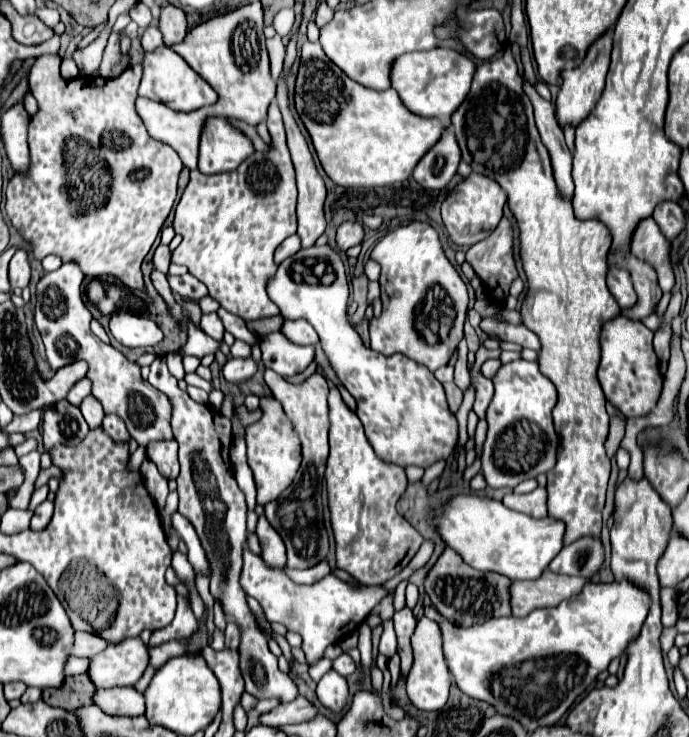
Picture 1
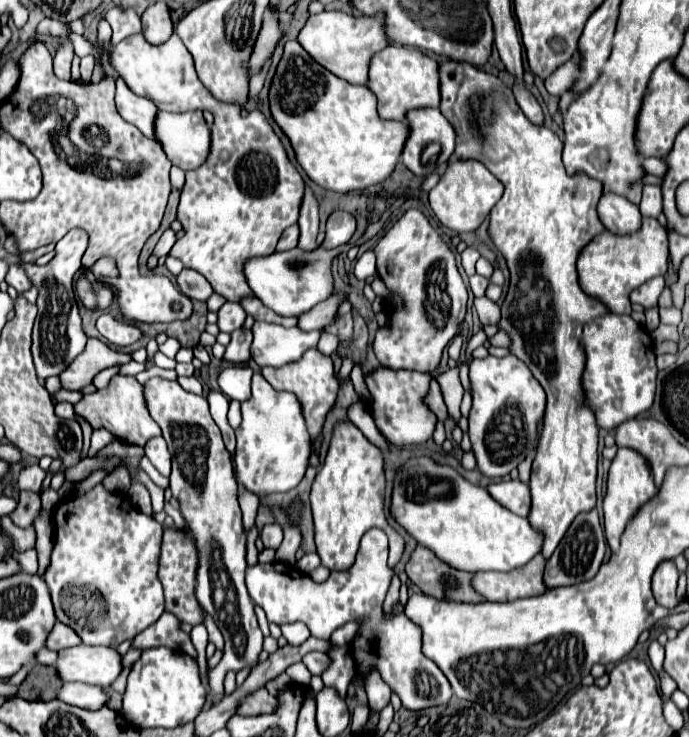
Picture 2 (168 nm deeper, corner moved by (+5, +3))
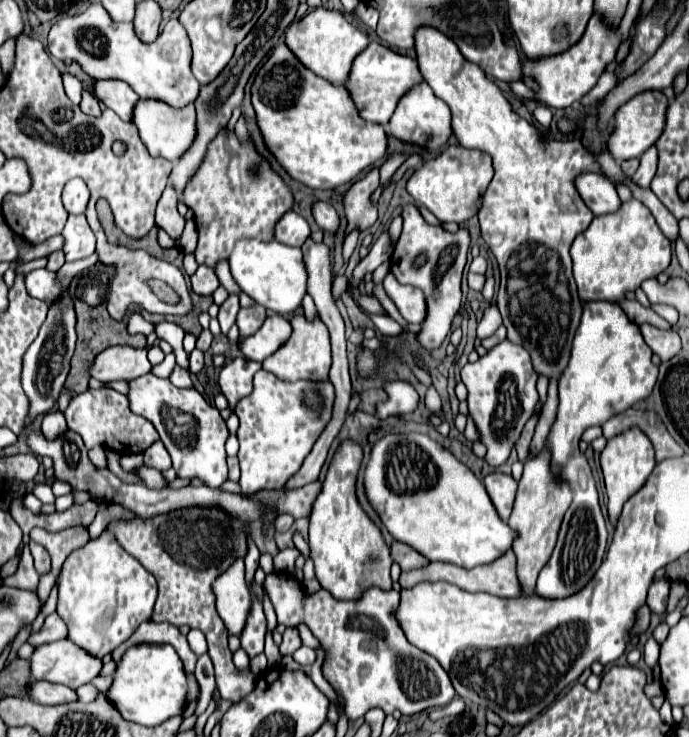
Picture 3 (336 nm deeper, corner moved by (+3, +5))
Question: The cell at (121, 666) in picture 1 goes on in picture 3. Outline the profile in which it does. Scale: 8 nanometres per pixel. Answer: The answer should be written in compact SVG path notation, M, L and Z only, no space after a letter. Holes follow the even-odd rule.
M62 639L36 647L32 655L32 677L78 689L102 671L102 659L84 653L76 643Z

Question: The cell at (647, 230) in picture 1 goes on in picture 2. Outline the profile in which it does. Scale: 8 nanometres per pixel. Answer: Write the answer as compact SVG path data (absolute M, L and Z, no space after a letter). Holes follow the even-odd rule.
M606 191L600 195L600 201L598 201L598 217L602 219L602 225L608 231L614 231L618 235L636 231L638 223L642 219L642 215L634 203L630 203L622 195L606 193Z

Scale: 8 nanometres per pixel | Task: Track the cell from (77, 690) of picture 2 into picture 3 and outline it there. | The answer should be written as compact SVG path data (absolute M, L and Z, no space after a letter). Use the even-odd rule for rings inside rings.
M32 681L28 689L28 697L44 703L44 705L58 705L58 703L72 703L78 699L76 691L66 685L56 685L48 681Z

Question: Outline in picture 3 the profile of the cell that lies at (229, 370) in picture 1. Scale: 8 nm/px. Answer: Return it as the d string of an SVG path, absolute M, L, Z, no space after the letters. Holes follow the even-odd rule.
M254 305L250 309L240 309L238 313L238 329L240 329L240 337L250 337L252 333L256 333L256 329L260 329L260 325L264 323L266 319L266 309L262 305Z

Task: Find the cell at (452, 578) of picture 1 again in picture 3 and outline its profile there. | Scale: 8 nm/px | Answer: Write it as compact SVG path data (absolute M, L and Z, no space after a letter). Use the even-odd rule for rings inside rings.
M396 541L396 543L392 545L392 559L394 559L396 563L400 563L402 571L420 569L420 567L424 567L424 565L430 563L424 555L416 553L416 549L412 549L410 545L404 545L404 543L400 543L400 541Z

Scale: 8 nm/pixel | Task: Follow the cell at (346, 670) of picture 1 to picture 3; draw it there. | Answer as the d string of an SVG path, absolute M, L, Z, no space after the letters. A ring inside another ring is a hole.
M302 645L292 657L294 657L294 661L300 663L300 665L312 665L312 663L316 661L316 651L310 649L310 647L304 647L304 645Z

